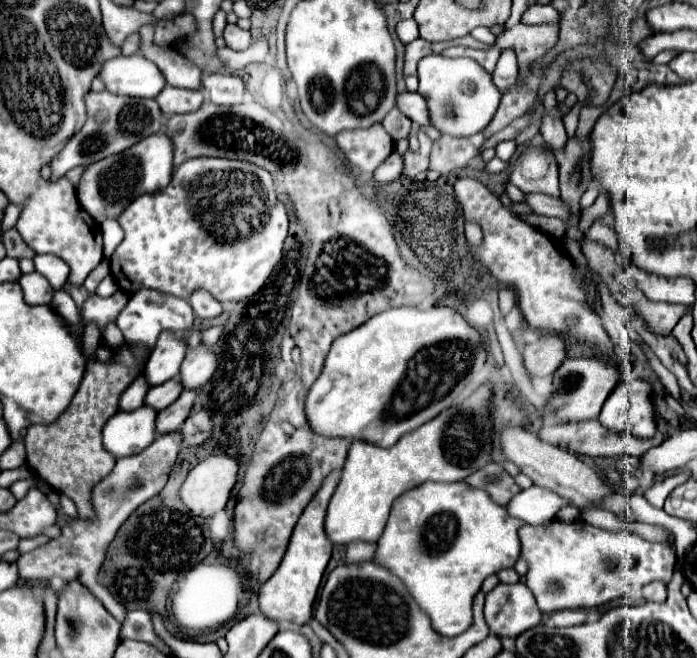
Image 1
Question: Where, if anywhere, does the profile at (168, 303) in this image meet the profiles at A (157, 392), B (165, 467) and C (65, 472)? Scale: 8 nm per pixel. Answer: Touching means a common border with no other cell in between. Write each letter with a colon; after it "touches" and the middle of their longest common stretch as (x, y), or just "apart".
A: apart
B: apart
C: touches (136, 346)

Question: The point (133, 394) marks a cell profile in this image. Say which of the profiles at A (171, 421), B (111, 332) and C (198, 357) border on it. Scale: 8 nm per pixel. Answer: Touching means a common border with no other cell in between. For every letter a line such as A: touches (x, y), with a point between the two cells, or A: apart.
A: apart
B: apart
C: apart

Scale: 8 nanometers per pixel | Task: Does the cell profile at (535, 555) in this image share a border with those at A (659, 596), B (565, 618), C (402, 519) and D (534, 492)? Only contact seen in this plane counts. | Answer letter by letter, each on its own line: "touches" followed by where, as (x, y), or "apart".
A: touches (653, 581)
B: touches (561, 609)
C: touches (519, 539)
D: touches (539, 523)

